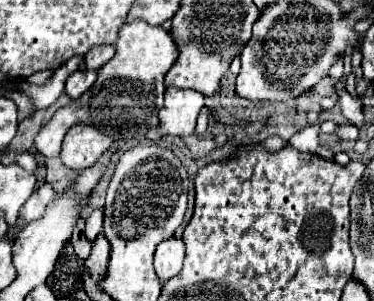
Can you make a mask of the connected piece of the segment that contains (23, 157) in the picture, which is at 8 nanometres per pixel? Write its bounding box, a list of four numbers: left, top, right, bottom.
[16,151,36,171]

